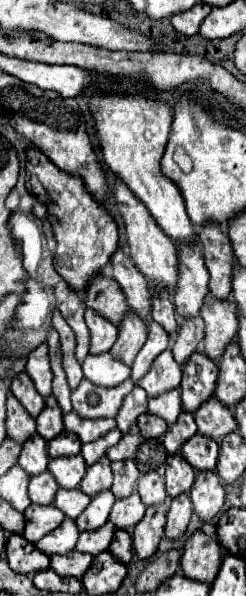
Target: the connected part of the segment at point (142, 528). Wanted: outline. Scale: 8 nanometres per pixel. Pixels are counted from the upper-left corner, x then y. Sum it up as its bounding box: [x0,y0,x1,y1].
[132,505,168,561]

